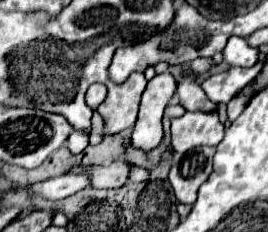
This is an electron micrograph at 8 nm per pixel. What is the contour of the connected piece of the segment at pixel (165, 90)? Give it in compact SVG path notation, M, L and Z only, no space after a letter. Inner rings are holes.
M169 72L157 74L153 80L149 80L143 92L139 116L133 128L133 148L149 152L161 144L165 136L161 118L163 118L165 106L175 94L175 88L177 88L177 82Z

